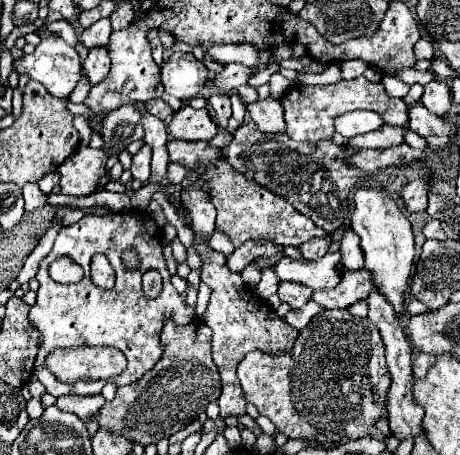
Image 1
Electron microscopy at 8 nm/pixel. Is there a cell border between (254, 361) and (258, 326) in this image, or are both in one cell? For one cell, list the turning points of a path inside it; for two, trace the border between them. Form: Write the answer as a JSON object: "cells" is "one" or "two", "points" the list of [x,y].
{"cells":"two","points":[[242,386],[237,376],[237,368],[241,360],[249,352],[261,351],[262,353],[270,353],[270,355],[283,356]]}

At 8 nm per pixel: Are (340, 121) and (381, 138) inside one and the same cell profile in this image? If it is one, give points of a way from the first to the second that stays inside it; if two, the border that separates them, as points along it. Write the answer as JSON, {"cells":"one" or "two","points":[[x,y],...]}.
{"cells":"two","points":[[348,139],[351,139],[352,137],[358,135],[366,134],[367,132],[378,130],[379,128],[382,128],[384,124]]}

